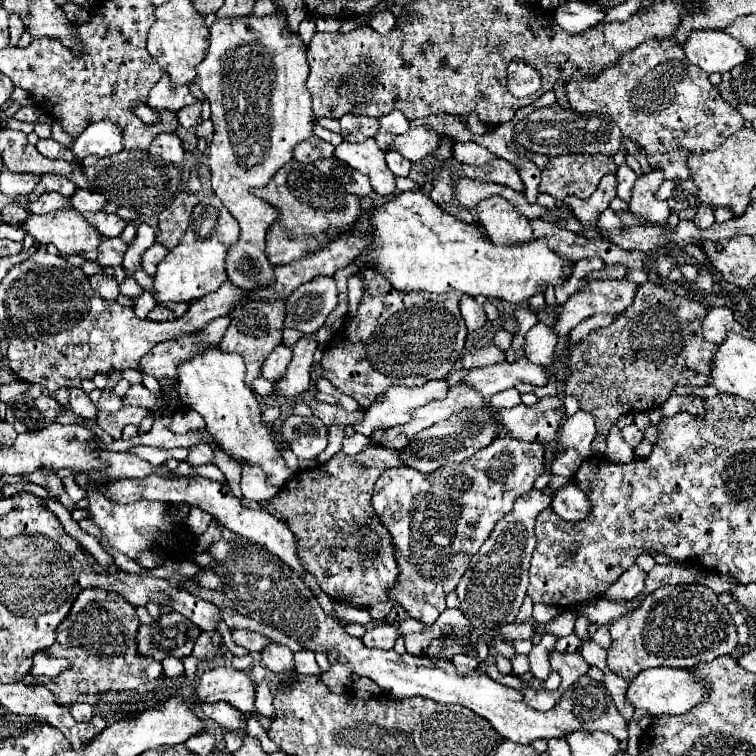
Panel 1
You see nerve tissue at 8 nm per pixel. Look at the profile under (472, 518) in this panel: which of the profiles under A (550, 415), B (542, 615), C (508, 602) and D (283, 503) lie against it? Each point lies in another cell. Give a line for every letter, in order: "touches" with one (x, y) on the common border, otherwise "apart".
A: touches (526, 440)
B: apart
C: touches (488, 536)
D: touches (385, 526)

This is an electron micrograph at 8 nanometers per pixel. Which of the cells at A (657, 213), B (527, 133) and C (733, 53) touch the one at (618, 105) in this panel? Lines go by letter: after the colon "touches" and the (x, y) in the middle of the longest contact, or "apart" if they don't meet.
A: touches (661, 170)
B: touches (601, 112)
C: touches (691, 62)

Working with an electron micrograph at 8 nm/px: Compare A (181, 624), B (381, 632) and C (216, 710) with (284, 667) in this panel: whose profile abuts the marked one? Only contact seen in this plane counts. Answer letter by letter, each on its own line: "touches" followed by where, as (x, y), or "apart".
A: apart
B: apart
C: apart

